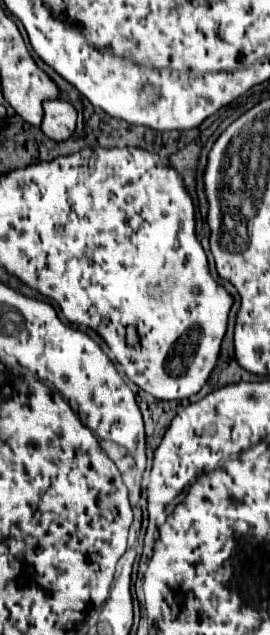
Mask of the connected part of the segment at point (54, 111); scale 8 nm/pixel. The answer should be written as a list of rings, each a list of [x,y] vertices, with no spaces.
[[[47,101],[43,103],[45,119],[41,123],[43,133],[53,141],[65,141],[75,133],[77,127],[77,111],[67,101]]]

